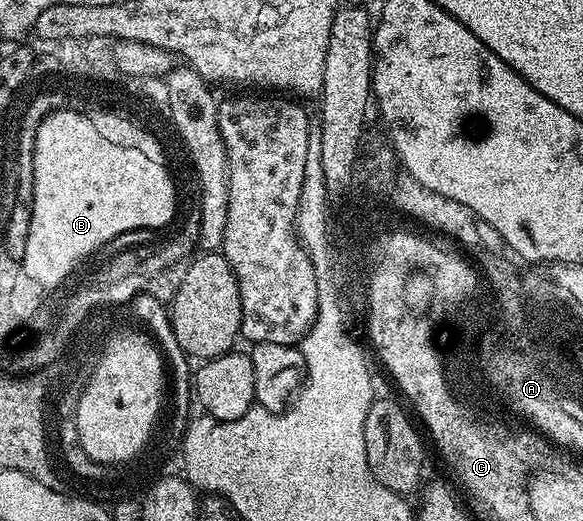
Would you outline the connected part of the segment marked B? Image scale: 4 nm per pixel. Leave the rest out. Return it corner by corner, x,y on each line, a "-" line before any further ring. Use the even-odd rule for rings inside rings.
77,109
54,110
44,116
36,131
34,152
34,199
28,242
24,248
22,268
43,288
61,287
66,277
93,250
109,247
116,236
133,230
157,232
174,218
174,182
167,167
134,148
112,144
96,130
89,116

